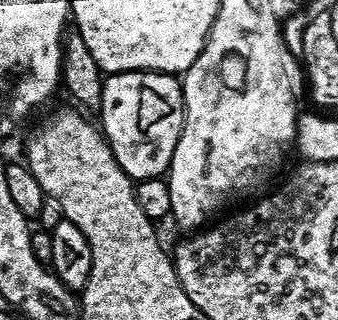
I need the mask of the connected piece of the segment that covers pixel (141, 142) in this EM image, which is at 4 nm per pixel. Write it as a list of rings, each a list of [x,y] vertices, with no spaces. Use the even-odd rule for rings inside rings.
[[[122,70],[118,74],[106,74],[102,84],[102,105],[100,107],[100,113],[102,113],[100,129],[105,134],[107,142],[110,143],[110,147],[120,164],[120,168],[124,168],[124,172],[131,180],[160,178],[169,171],[172,152],[176,152],[176,140],[180,140],[182,125],[186,123],[186,105],[184,104],[184,96],[182,95],[182,84],[175,75],[159,74],[157,70]]]

